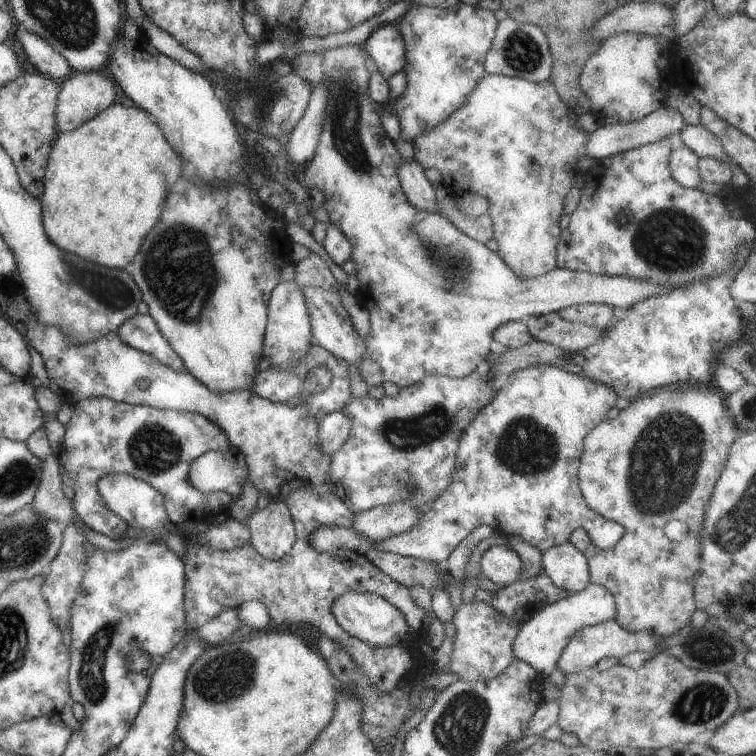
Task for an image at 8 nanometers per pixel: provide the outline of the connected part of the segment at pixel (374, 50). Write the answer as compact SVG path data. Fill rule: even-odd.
M395 22L380 24L365 40L366 52L374 60L376 70L386 78L395 72L402 71L405 65L405 42Z

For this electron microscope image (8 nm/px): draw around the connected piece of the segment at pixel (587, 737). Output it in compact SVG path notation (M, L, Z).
M660 652L650 660L646 661L639 668L628 667L617 663L609 670L600 671L596 666L581 670L577 673L565 674L564 684L559 692L559 717L556 722L563 732L572 732L580 739L582 745L586 745L595 751L608 751L614 746L632 747L639 749L661 749L674 743L691 743L698 734L702 732L714 732L722 726L732 715L739 712L739 700L735 688L728 682L727 676L712 671L701 671L688 668L680 660L666 652Z

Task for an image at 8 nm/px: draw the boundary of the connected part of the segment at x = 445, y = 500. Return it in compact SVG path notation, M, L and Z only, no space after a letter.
M538 365L517 370L507 378L507 382L496 393L492 402L489 402L484 408L482 408L482 410L480 410L476 415L476 418L474 418L474 420L464 429L463 435L459 440L459 447L456 455L456 474L449 486L446 487L446 490L438 496L438 498L432 503L432 506L425 513L421 514L418 522L414 524L412 528L409 528L407 531L393 537L379 539L375 542L372 549L408 555L419 559L426 559L427 561L434 561L435 563L439 563L440 561L446 562L448 556L450 556L450 552L452 552L458 544L460 544L477 526L480 525L490 525L492 528L502 532L502 534L508 538L517 537L520 540L528 541L541 553L546 552L546 550L554 545L568 541L568 537L572 534L572 531L578 527L587 530L591 541L598 548L612 548L612 546L614 546L614 544L624 536L624 526L622 526L622 524L616 524L616 522L608 520L606 517L600 516L596 511L588 508L588 505L584 502L584 497L582 496L579 487L577 470L581 463L581 454L583 451L585 436L590 431L593 431L598 424L604 422L608 418L606 413L610 408L614 407L616 400L618 400L618 396L611 386L581 377L580 375L566 373L558 367Z

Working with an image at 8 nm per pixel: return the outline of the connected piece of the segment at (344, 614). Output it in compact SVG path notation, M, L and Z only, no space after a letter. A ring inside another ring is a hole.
M346 591L337 596L331 604L331 611L340 625L350 636L371 644L371 647L398 644L402 636L408 634L408 624L404 613L390 601L369 592Z

